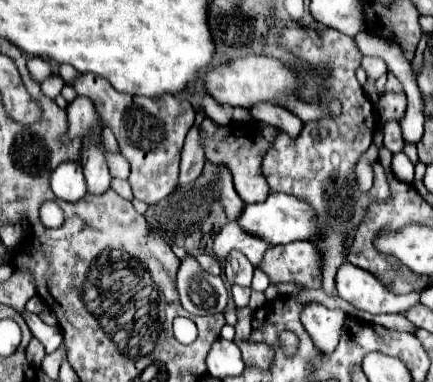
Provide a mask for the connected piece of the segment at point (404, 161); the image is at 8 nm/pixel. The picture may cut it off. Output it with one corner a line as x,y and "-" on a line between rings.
399,152
399,154
393,156
391,168
393,168
393,174
395,174
401,182
413,182
413,164
411,164
411,160
407,158
405,152

